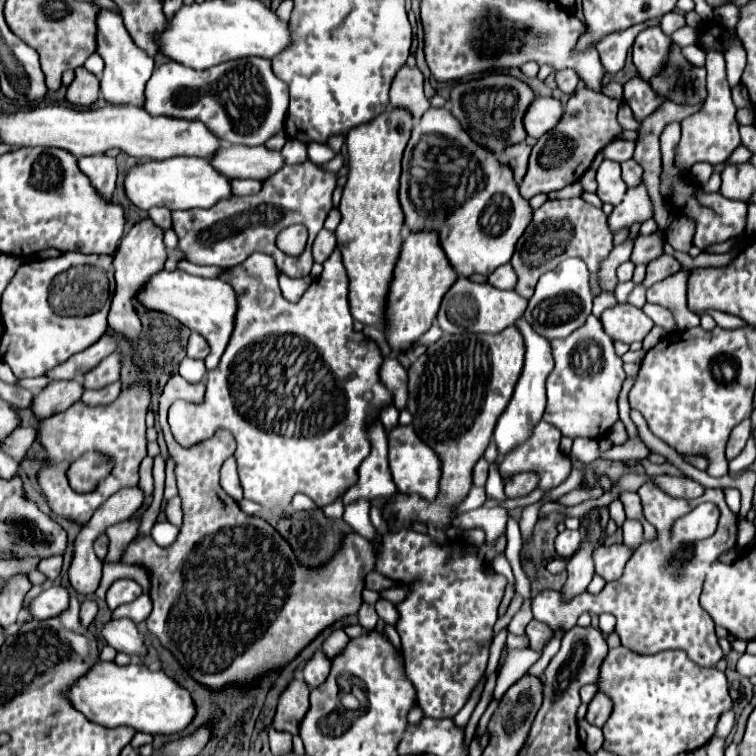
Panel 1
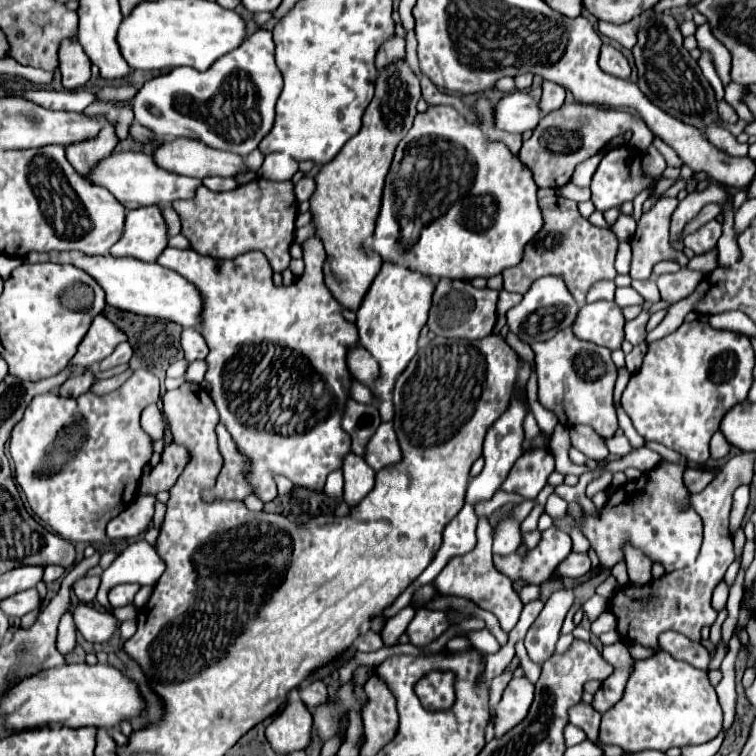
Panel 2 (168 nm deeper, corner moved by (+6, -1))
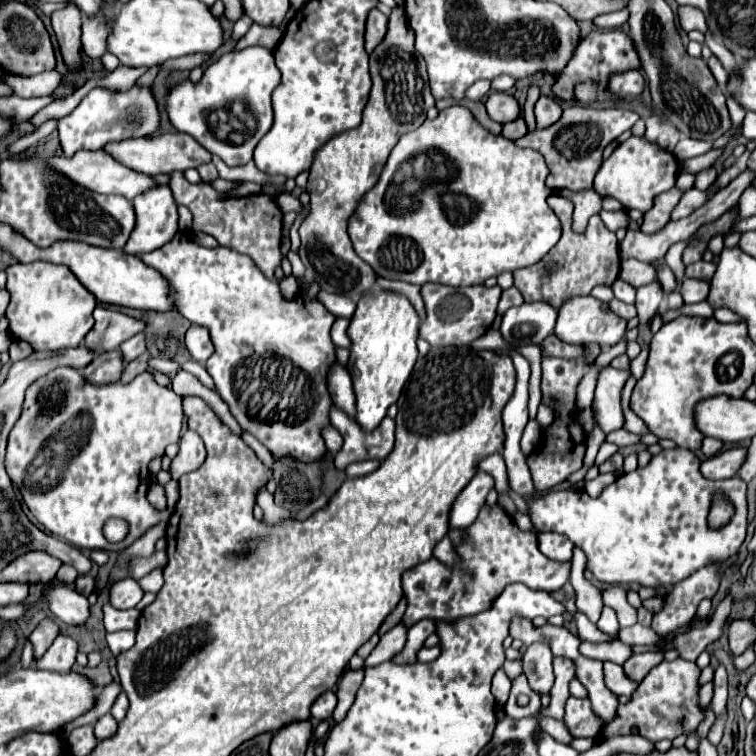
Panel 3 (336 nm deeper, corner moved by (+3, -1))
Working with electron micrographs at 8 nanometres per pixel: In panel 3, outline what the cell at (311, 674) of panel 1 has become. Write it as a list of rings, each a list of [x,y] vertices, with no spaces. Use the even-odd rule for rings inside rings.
[[[325,691],[321,697],[317,697],[317,701],[311,705],[311,717],[325,721],[333,715],[333,691]]]

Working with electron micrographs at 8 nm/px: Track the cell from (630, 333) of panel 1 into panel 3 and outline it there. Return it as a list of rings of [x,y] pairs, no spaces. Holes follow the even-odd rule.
[[[587,295],[587,297],[573,297],[573,299],[565,299],[565,303],[561,303],[559,307],[559,317],[555,323],[553,333],[571,345],[585,345],[585,343],[599,343],[601,347],[605,345],[615,345],[619,343],[619,339],[625,335],[625,327],[627,321],[617,317],[605,303],[601,303],[599,299]]]

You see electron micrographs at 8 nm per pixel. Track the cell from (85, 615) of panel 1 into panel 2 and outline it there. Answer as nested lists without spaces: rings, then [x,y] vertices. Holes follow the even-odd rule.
[[[70,611],[62,617],[60,627],[58,627],[58,651],[62,651],[64,655],[68,655],[74,645],[76,645],[76,627],[74,627],[74,619],[70,615]]]

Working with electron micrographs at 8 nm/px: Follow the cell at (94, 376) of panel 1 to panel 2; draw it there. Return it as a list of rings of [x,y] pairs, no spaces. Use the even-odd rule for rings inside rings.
[[[120,343],[112,355],[108,355],[102,363],[100,363],[100,371],[108,371],[112,367],[118,367],[118,365],[124,365],[128,363],[132,357],[132,347],[128,343]]]

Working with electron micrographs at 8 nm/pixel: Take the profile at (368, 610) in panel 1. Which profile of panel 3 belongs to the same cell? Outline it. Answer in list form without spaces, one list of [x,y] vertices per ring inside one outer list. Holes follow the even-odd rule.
[[[401,599],[401,603],[389,613],[389,617],[381,623],[381,627],[379,627],[379,631],[377,631],[377,635],[382,636],[391,629],[391,627],[395,627],[399,621],[401,621],[401,617],[403,617],[403,613],[405,613],[405,607],[407,607],[407,601],[405,599]]]

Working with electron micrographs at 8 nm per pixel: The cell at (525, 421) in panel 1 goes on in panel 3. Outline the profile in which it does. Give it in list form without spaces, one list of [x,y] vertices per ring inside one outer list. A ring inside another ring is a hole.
[[[477,471],[469,485],[453,501],[453,507],[449,511],[449,527],[451,529],[469,527],[477,519],[479,507],[481,503],[485,503],[489,489],[493,489],[493,477],[485,471]]]

